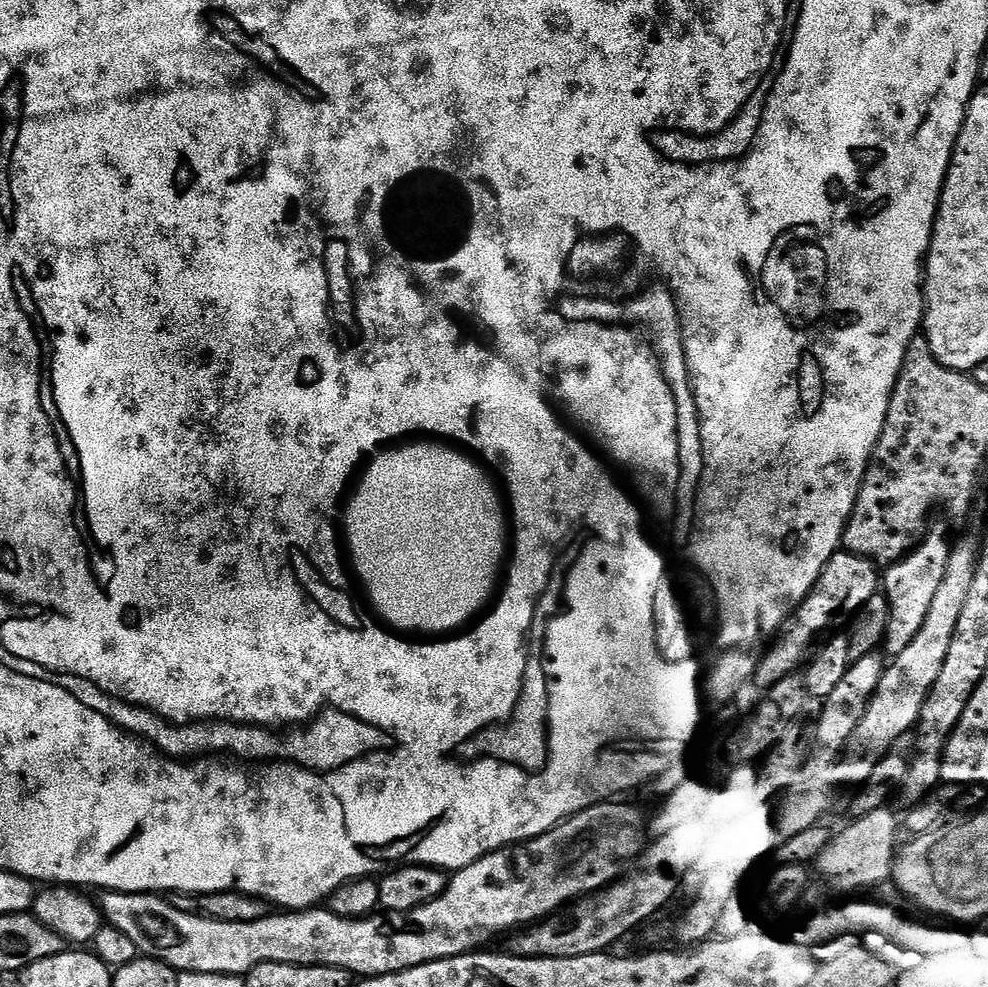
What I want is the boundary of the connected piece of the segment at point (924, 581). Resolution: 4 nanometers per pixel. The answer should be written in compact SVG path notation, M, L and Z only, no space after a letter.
M935 524L925 531L923 540L908 555L896 564L887 565L883 573L882 592L890 602L890 626L886 626L882 648L889 657L902 654L902 650L914 642L918 630L922 630L922 622L926 622L930 605L934 603L934 593L942 583L942 574L946 574L946 562L950 562L952 544L948 540L947 526Z

